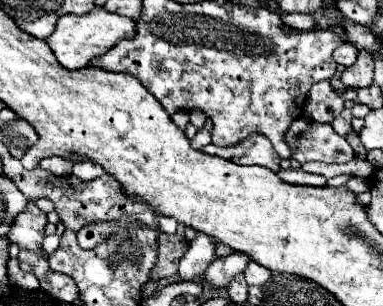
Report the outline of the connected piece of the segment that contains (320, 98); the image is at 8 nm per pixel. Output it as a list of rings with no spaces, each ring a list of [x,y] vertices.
[[[330,81],[312,85],[304,103],[304,113],[316,123],[332,123],[334,117],[344,109],[344,99],[332,91]]]

